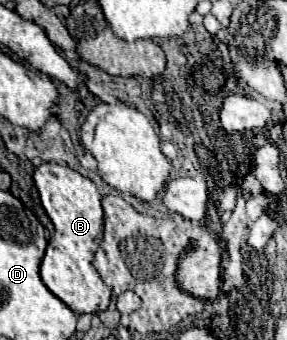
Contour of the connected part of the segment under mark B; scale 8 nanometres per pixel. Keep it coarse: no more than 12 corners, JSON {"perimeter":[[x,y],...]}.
{"perimeter":[[59,163],[35,169],[55,225],[41,279],[75,313],[111,289],[91,265],[103,232],[93,181]]}

